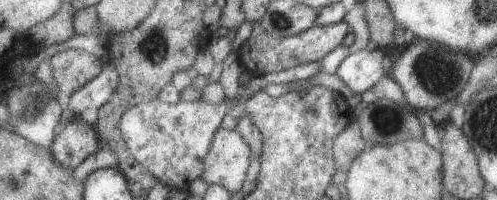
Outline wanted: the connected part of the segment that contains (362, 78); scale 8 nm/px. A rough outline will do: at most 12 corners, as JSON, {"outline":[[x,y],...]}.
{"outline":[[383,50],[349,53],[333,75],[362,94],[388,75]]}

